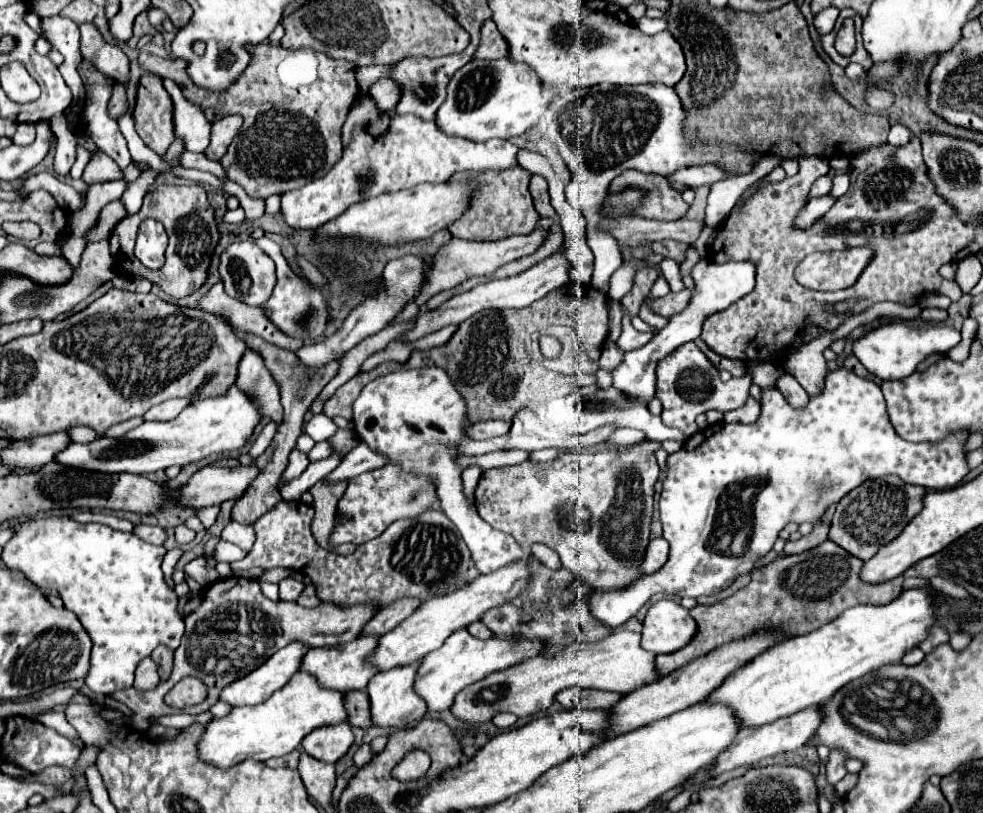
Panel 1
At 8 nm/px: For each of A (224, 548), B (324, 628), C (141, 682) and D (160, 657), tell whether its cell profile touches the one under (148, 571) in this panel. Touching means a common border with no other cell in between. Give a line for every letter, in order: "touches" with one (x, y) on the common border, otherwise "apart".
A: apart
B: touches (183, 635)
C: touches (136, 668)
D: touches (161, 644)

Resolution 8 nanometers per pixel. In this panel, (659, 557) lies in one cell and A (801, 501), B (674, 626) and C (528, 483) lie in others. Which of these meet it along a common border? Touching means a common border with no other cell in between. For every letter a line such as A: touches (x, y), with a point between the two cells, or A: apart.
A: touches (668, 557)
B: apart
C: touches (643, 558)

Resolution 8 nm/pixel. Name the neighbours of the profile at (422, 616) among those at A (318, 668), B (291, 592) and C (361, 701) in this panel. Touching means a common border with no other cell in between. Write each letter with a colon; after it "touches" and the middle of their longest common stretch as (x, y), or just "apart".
A: touches (368, 654)
B: apart
C: apart

